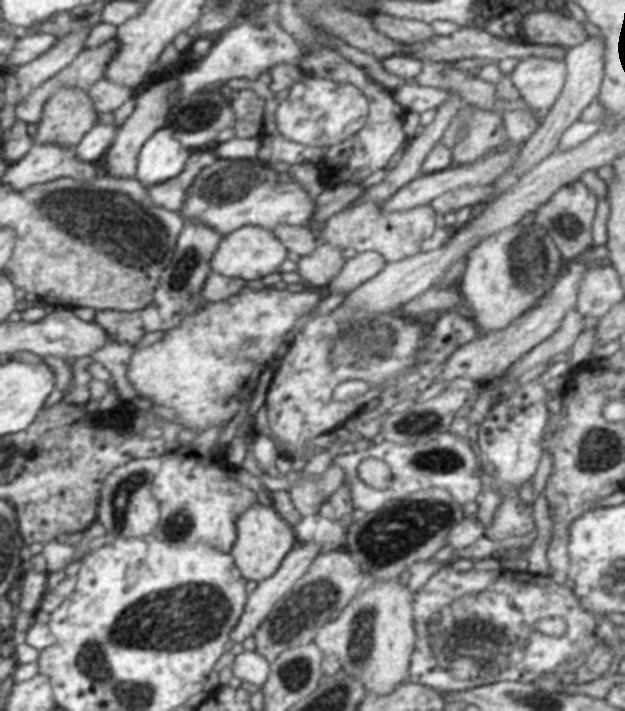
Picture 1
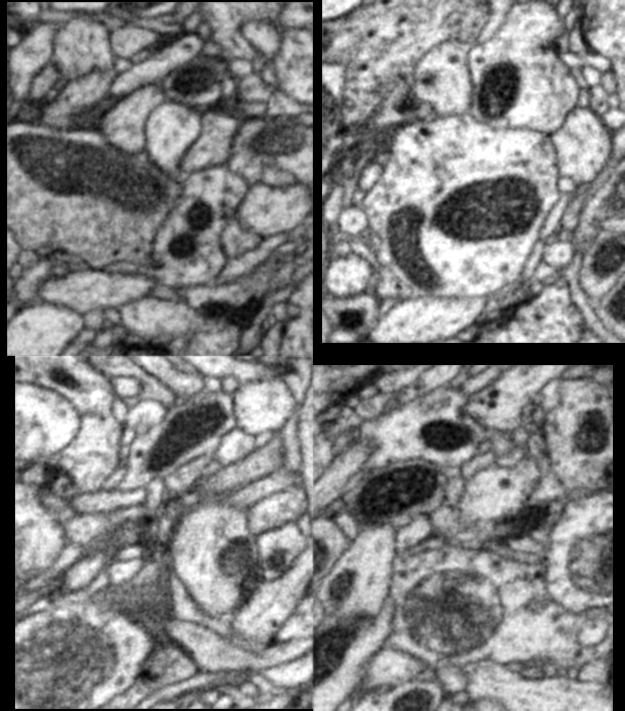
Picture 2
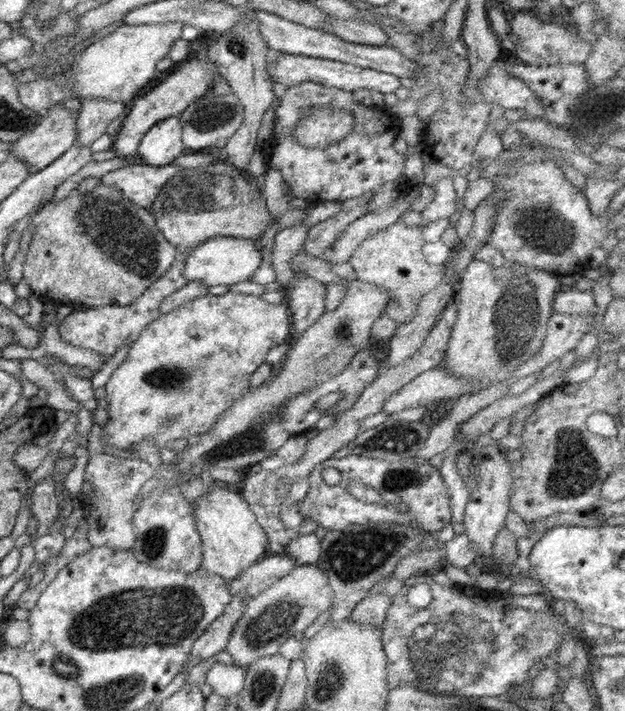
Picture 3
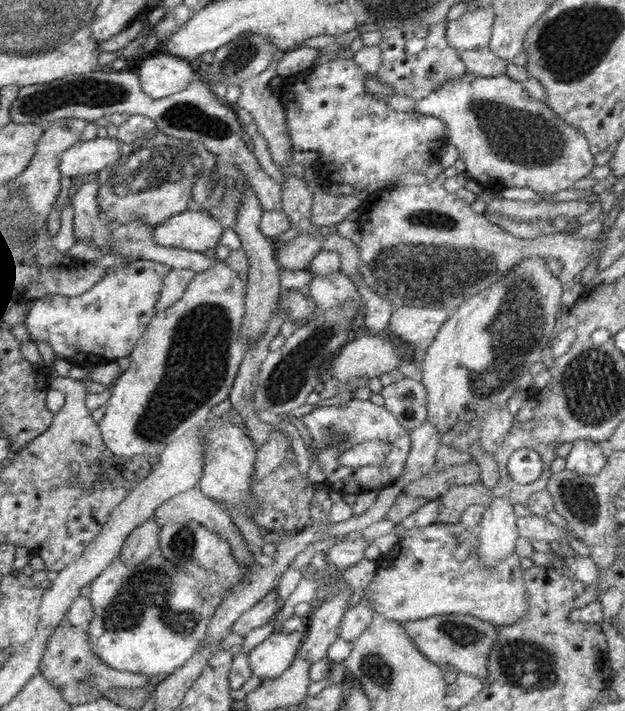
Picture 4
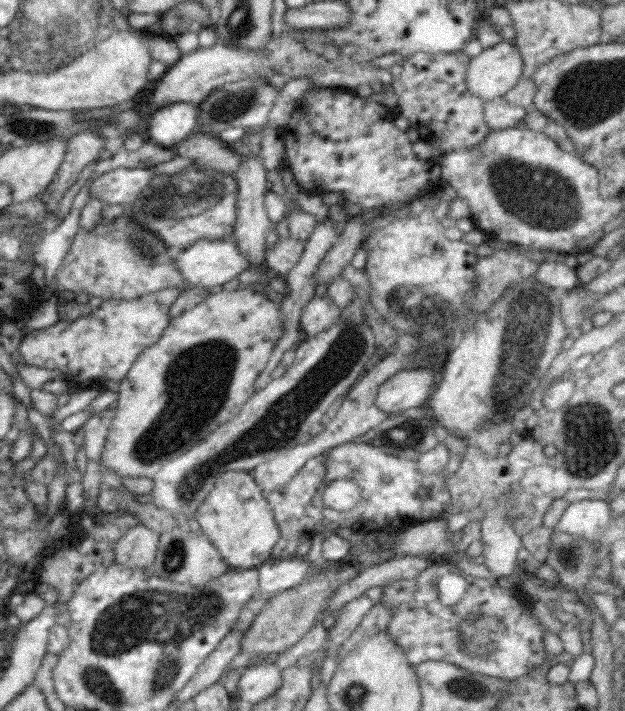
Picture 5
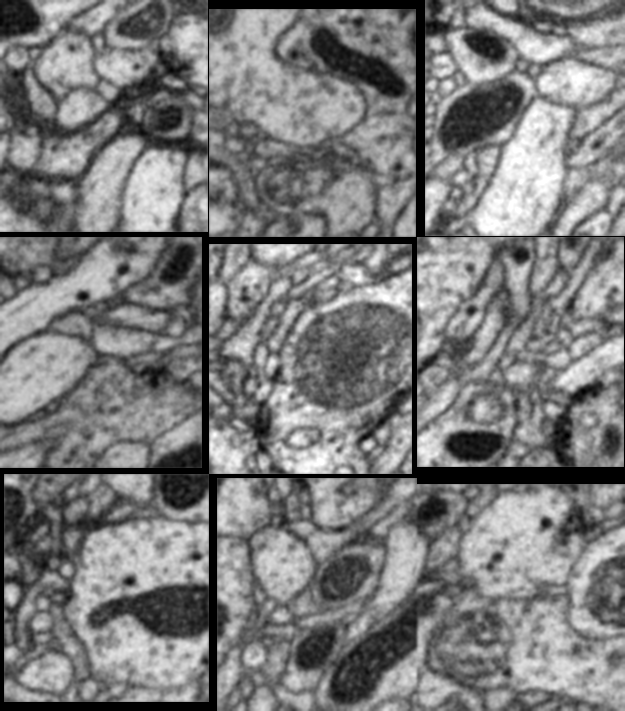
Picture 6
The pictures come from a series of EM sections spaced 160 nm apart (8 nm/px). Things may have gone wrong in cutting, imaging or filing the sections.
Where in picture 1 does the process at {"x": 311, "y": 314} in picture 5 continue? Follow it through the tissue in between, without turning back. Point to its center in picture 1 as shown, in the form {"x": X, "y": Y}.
{"x": 231, "y": 194}

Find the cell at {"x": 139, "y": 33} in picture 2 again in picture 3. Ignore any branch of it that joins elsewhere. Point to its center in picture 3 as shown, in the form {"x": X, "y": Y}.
{"x": 95, "y": 116}

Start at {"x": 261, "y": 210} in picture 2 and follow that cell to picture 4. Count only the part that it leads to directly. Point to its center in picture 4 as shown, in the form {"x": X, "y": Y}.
{"x": 193, "y": 230}

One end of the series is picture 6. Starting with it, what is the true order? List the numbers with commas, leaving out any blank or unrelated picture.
6, 2, 1, 3, 5, 4

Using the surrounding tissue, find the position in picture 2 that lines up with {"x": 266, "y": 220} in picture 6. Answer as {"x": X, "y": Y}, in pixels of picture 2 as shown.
{"x": 277, "y": 174}

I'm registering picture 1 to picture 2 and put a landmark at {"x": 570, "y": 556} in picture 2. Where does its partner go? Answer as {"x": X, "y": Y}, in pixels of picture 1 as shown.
{"x": 591, "y": 576}

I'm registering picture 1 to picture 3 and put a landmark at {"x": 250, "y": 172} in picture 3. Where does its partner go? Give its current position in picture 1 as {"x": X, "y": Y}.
{"x": 256, "y": 166}

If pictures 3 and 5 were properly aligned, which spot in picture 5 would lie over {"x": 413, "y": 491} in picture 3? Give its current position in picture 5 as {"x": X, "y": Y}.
{"x": 433, "y": 478}

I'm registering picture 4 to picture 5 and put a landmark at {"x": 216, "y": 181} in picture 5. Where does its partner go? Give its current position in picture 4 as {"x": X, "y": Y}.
{"x": 209, "y": 146}

